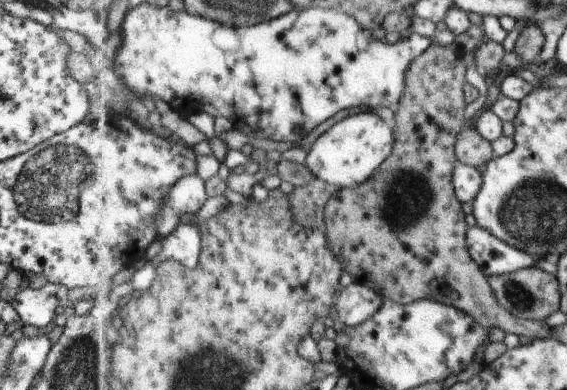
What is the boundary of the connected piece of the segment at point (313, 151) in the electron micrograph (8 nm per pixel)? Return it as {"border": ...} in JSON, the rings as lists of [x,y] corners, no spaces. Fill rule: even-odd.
{"border":[[[360,112],[343,118],[320,134],[308,149],[304,164],[315,178],[332,186],[352,188],[367,182],[384,161],[392,154],[396,142],[393,123],[385,121],[375,113]]]}

